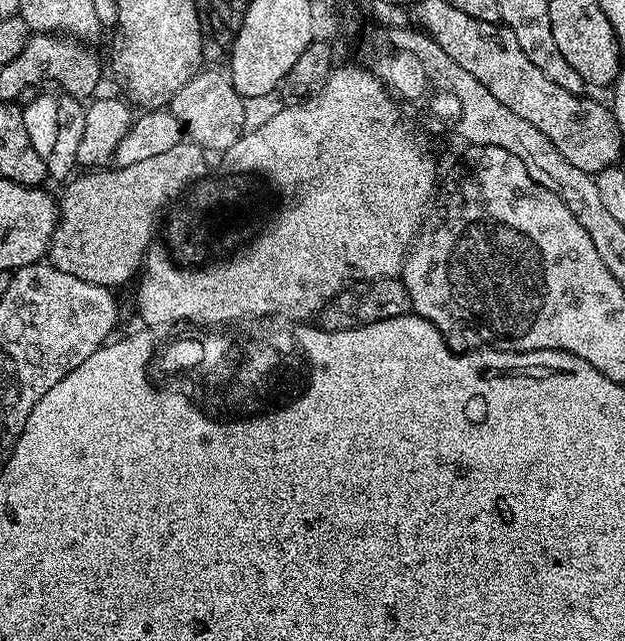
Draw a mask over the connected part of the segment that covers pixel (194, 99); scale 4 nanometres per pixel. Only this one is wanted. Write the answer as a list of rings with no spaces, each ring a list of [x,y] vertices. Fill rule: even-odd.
[[[208,66],[196,73],[172,96],[170,110],[178,118],[180,127],[191,143],[199,144],[209,153],[223,154],[238,138],[244,135],[245,97],[232,85],[231,75],[227,71],[219,72],[216,66]]]

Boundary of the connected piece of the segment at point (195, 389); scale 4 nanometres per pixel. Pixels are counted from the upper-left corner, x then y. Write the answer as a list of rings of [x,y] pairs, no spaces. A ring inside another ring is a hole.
[[[251,313],[227,319],[222,327],[212,331],[208,340],[204,340],[204,336],[196,340],[192,328],[188,328],[188,320],[184,319],[184,324],[175,320],[172,328],[164,323],[164,332],[156,332],[156,336],[144,332],[144,336],[148,336],[144,384],[148,384],[152,392],[180,396],[188,408],[200,412],[200,416],[212,420],[212,424],[248,424],[248,420],[264,420],[264,416],[276,416],[276,412],[296,408],[296,404],[308,396],[308,388],[312,388],[312,356],[308,356],[300,332],[312,332],[316,327],[315,323],[293,319],[285,313]],[[176,342],[200,342],[202,350],[198,350],[196,362],[156,376],[152,372],[154,358],[160,350],[164,356]]]

